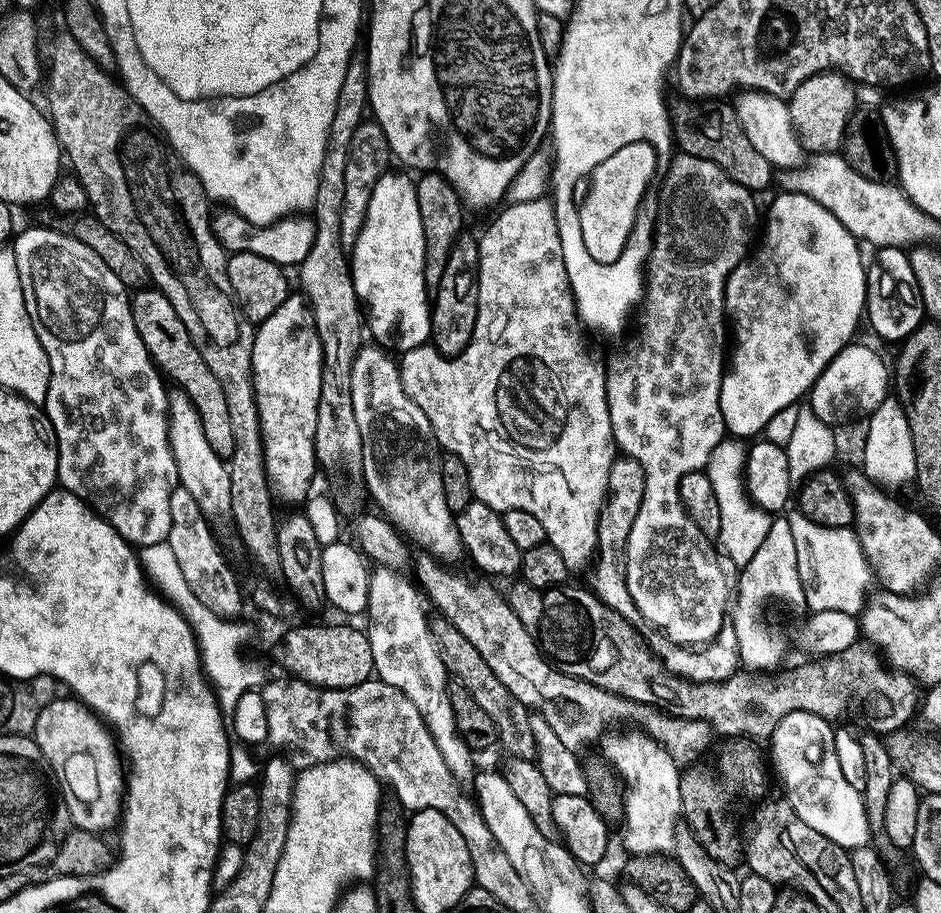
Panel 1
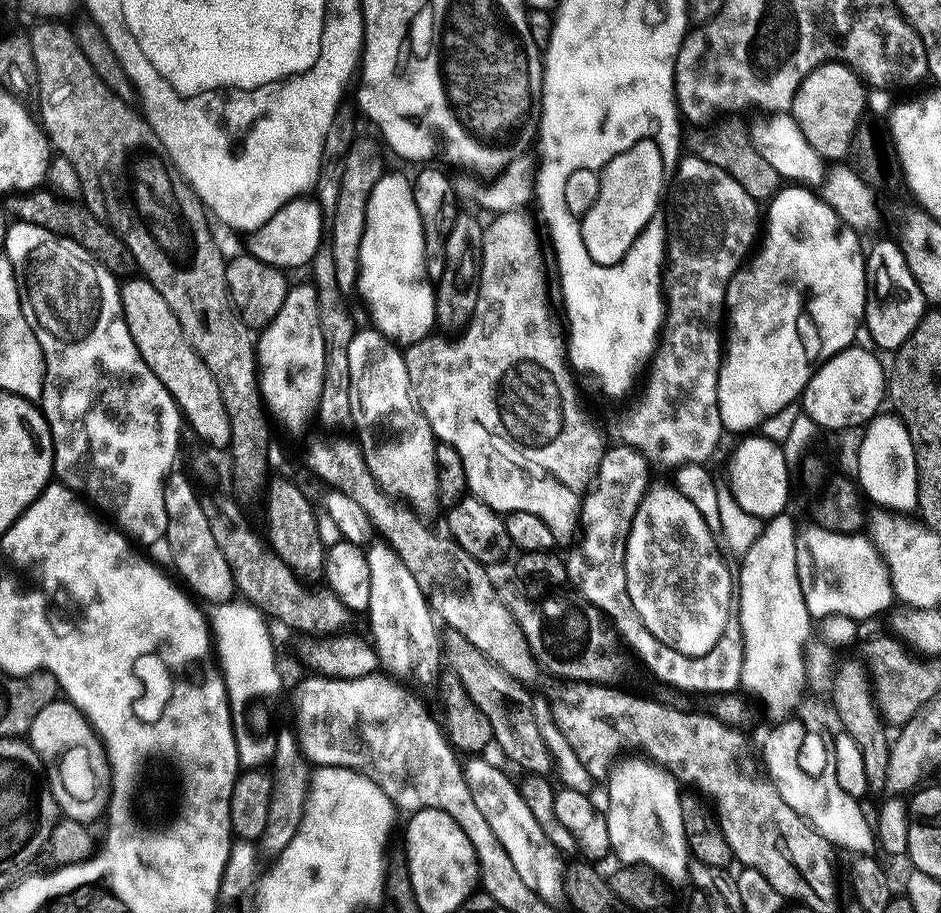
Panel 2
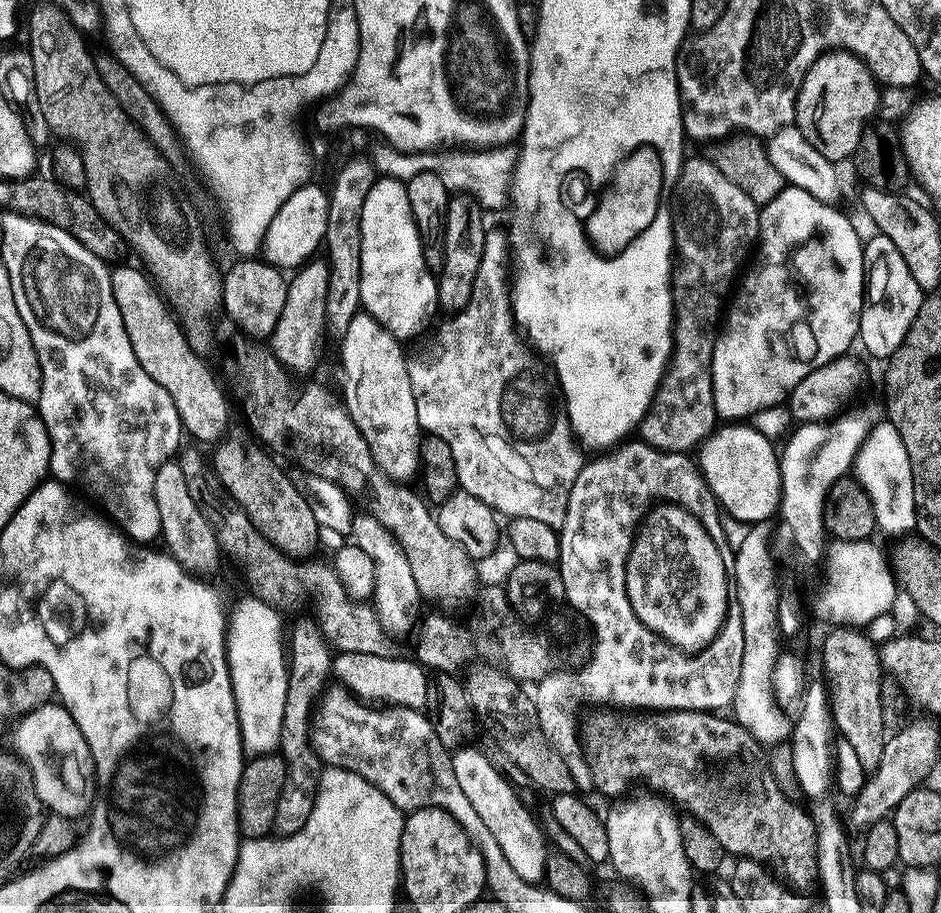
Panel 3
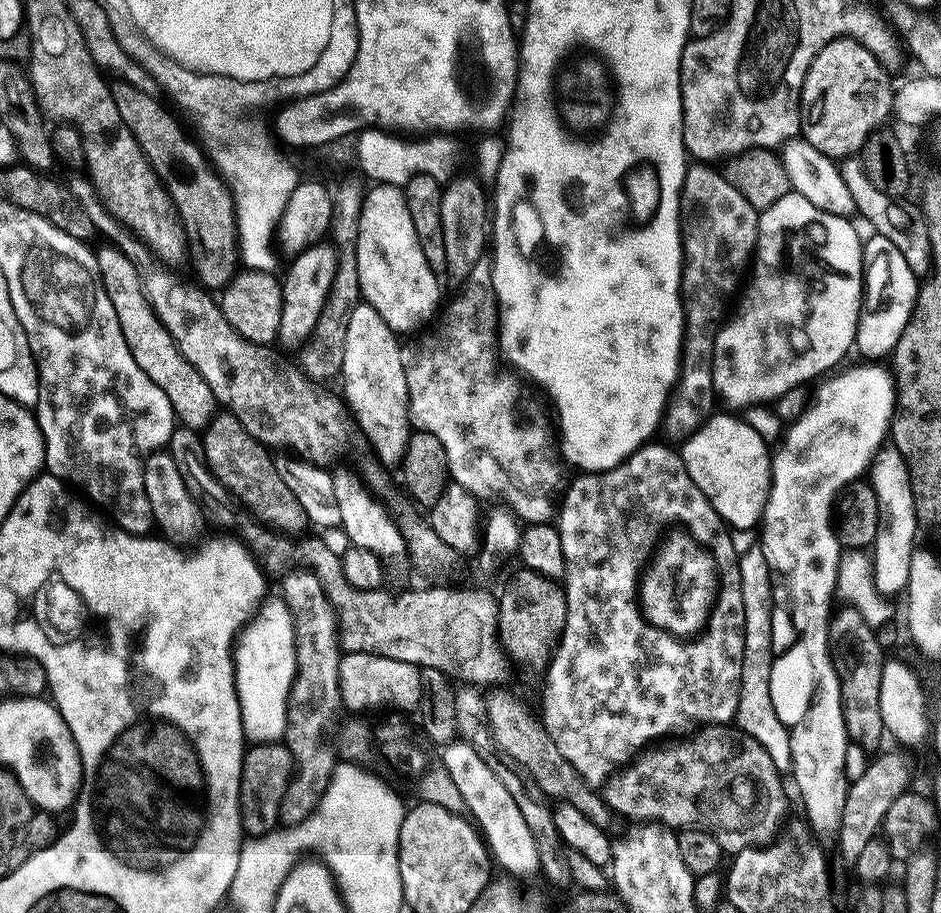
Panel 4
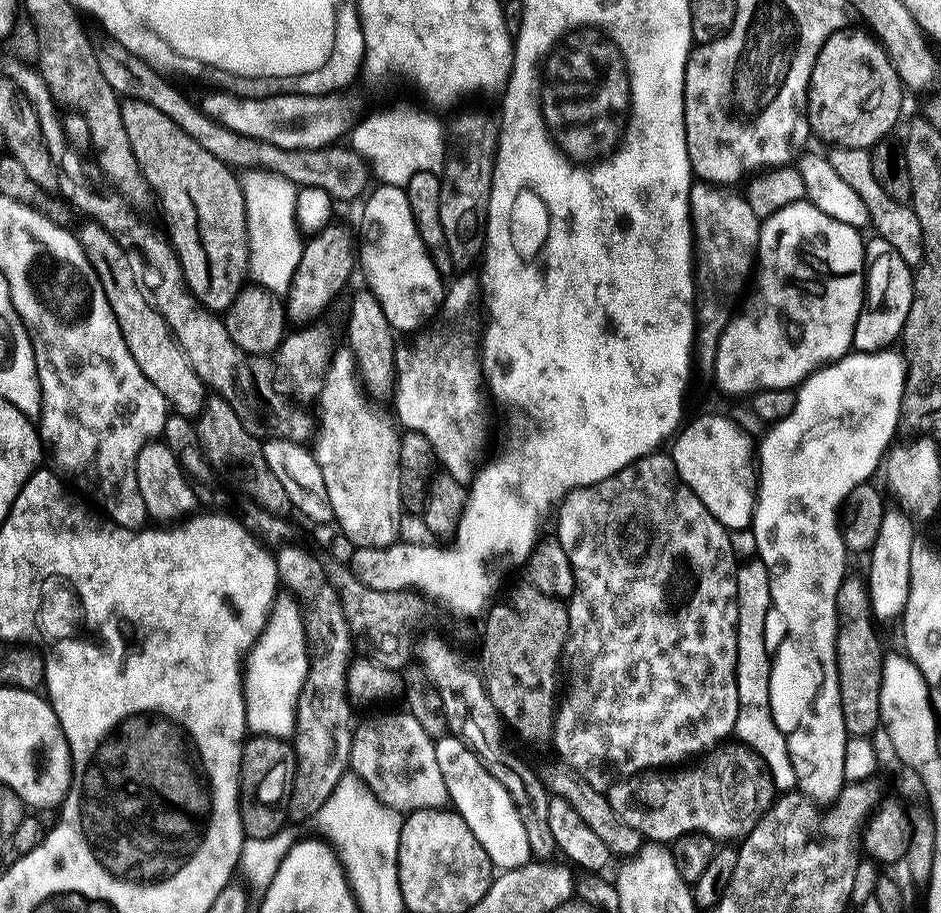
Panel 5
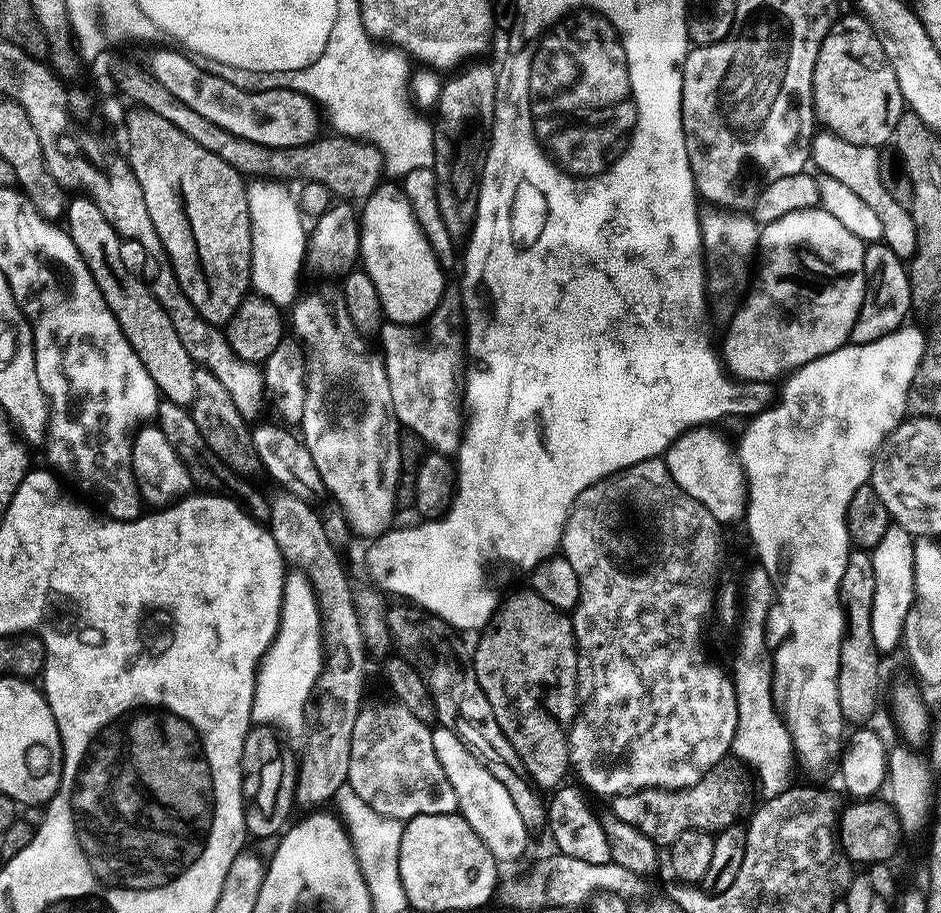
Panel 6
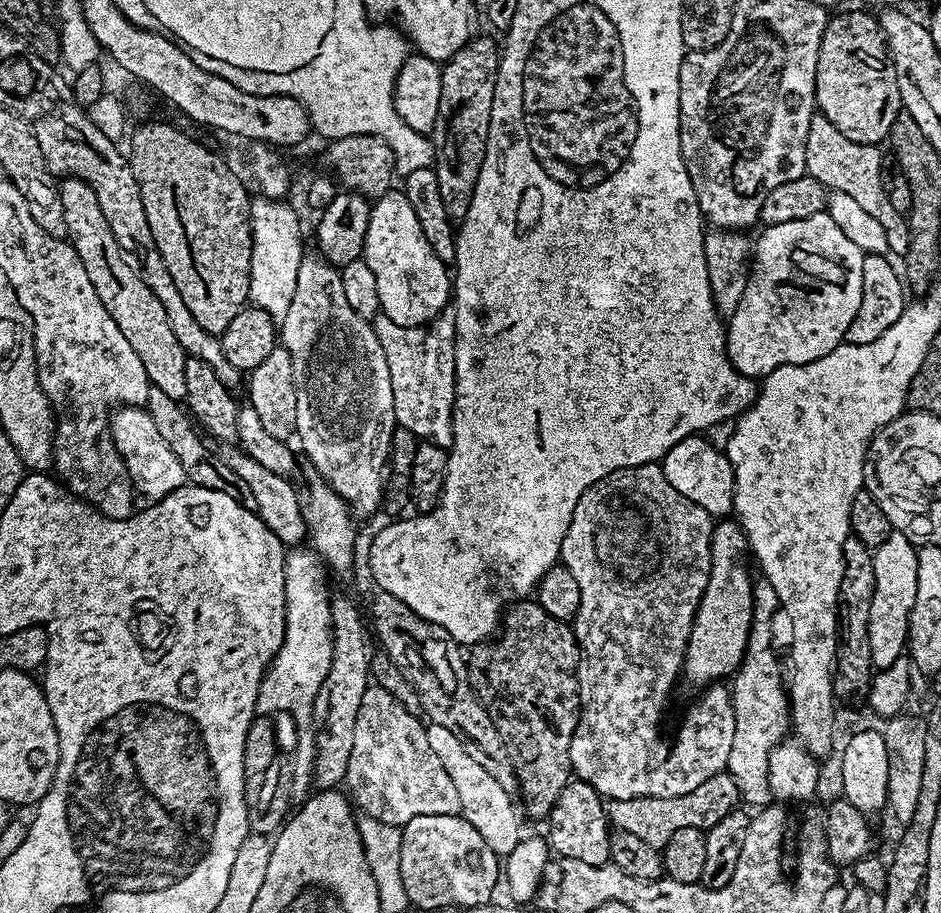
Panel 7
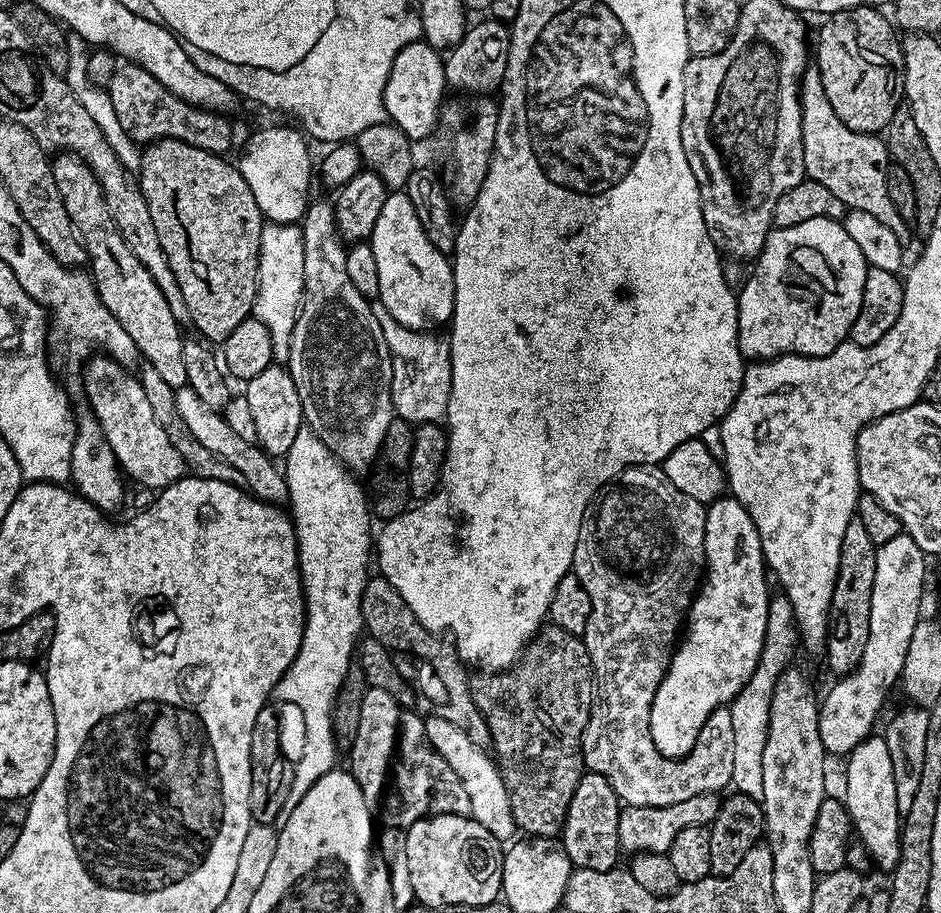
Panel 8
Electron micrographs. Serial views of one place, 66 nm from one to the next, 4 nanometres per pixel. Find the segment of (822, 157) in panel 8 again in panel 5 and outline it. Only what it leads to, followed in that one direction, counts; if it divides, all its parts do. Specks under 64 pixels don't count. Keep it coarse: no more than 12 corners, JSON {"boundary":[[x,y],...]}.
{"boundary":[[833,147],[838,178],[862,198],[875,235],[915,270],[918,214],[890,198],[866,148]]}

